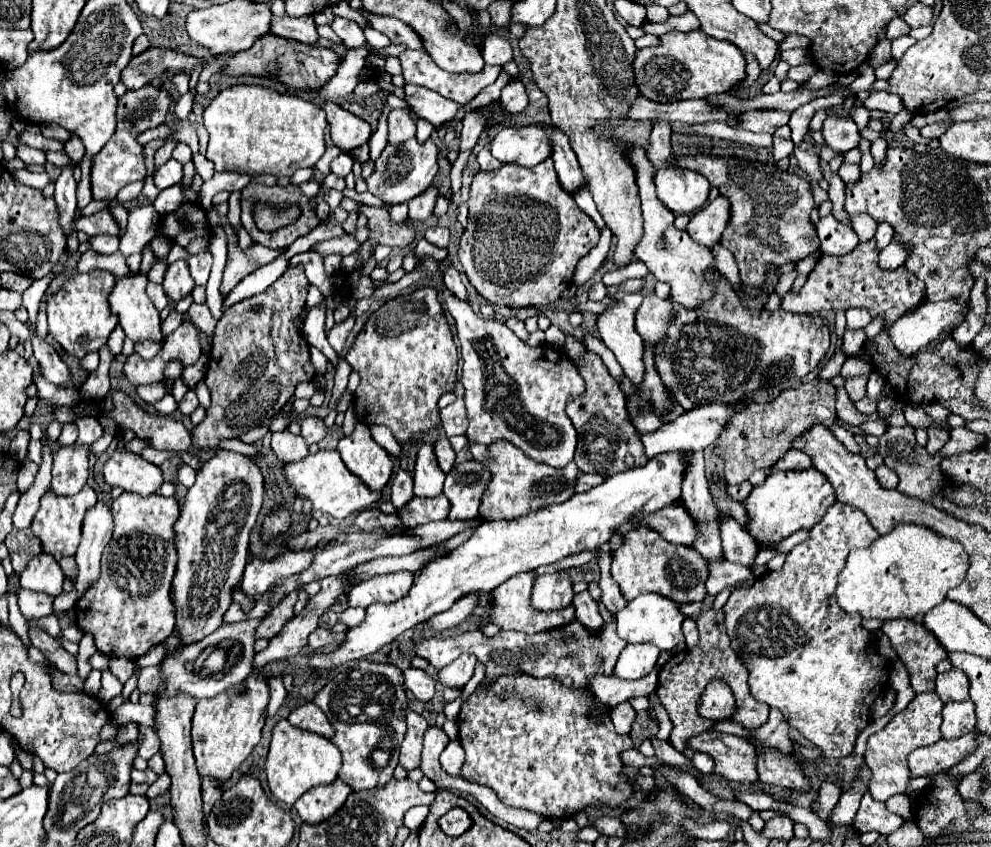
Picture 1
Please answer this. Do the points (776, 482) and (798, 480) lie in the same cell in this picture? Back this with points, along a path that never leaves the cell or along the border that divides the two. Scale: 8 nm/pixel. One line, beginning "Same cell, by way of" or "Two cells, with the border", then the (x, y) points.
Same cell, by way of (787, 482)

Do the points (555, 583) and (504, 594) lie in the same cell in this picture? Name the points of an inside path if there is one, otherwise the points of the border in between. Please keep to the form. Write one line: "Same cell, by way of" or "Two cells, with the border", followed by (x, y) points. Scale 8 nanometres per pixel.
Two cells, with the border (536, 576), (530, 596), (530, 604), (533, 606), (533, 609), (542, 612), (553, 612), (565, 609), (565, 607), (568, 607), (572, 604)

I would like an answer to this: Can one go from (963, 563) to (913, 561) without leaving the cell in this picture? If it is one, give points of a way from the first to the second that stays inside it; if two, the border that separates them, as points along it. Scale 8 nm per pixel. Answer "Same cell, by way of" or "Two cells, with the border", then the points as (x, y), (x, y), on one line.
Same cell, by way of (938, 556)

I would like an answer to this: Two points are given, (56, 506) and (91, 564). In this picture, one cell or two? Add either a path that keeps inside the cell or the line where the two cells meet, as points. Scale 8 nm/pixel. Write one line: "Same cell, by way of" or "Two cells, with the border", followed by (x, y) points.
Two cells, with the border (74, 556), (77, 552), (82, 537), (82, 524), (86, 512), (91, 507), (94, 507), (94, 504), (97, 504), (98, 500)

